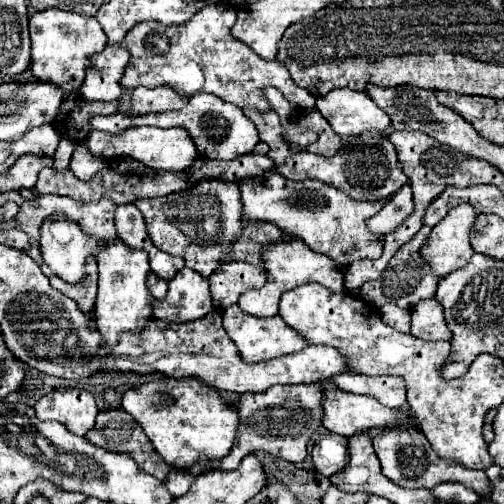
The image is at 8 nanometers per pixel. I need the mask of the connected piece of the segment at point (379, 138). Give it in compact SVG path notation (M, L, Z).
M251 108L243 112L255 124L261 142L269 144L267 156L275 164L273 170L285 176L287 180L323 180L355 200L381 200L395 194L403 184L409 182L403 168L399 168L397 152L393 144L387 140L387 132L361 132L359 136L345 140L343 148L337 154L325 158L309 152L291 152L287 140L283 140L283 128L279 126L277 112L261 114Z

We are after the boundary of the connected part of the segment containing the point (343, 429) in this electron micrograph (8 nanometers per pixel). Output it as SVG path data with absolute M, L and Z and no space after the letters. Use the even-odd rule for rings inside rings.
M329 380L323 382L323 428L349 438L355 432L397 428L397 426L401 426L401 422L407 422L409 426L415 428L415 422L411 420L409 414L401 414L399 410L391 410L391 408L379 404L373 396L361 396L361 394L343 392L341 388L335 388L335 384L331 384Z

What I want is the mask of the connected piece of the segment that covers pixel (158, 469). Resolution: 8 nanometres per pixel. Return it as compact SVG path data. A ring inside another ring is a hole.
M121 408L101 410L101 412L97 414L97 424L95 424L95 428L89 430L85 438L87 438L91 444L101 446L101 448L105 448L105 450L111 450L111 452L125 452L125 454L129 454L129 456L139 464L141 470L145 470L147 474L159 478L161 482L167 478L167 474L169 474L169 470L171 470L171 466L169 466L169 464L155 452L151 440L145 436L143 428L139 428L139 424L135 422L135 418L133 418L131 414L127 414L127 412L123 412Z

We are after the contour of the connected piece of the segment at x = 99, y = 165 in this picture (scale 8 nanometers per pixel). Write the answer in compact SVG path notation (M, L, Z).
M77 144L75 160L71 160L71 172L79 180L91 180L103 168L109 168L109 160L103 160L103 156L93 156L83 144Z

